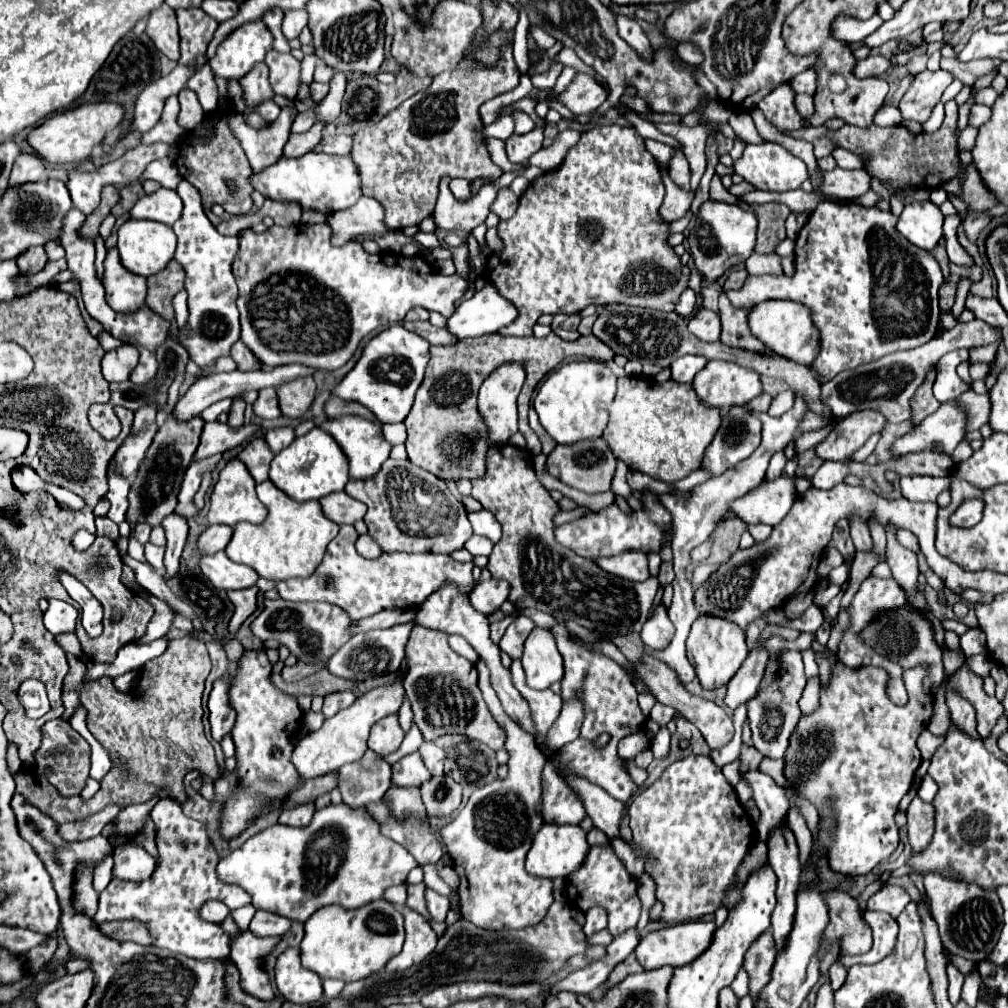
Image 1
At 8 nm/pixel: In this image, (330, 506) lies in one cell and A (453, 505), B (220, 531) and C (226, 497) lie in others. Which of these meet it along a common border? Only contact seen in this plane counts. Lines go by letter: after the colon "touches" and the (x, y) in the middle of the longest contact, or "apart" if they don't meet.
A: touches (357, 499)
B: apart
C: apart

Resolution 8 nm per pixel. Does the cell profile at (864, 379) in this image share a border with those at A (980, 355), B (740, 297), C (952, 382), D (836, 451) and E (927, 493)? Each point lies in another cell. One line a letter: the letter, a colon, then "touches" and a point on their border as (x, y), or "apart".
A: touches (983, 346)
B: touches (882, 357)
C: touches (948, 353)
D: touches (867, 409)
E: apart

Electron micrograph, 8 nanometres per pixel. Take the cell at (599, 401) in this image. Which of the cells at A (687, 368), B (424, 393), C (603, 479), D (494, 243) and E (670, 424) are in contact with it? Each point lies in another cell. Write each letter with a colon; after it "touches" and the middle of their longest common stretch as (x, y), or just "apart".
A: apart
B: touches (540, 383)
C: touches (578, 441)
D: apart
E: touches (608, 407)

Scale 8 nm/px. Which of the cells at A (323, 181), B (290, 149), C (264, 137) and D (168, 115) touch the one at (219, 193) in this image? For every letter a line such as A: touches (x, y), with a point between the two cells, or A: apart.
A: touches (250, 182)
B: apart
C: touches (239, 141)
D: touches (181, 138)

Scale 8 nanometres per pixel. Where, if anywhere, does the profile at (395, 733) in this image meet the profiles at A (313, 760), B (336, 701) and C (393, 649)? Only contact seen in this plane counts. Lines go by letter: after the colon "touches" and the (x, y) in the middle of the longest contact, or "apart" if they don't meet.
A: touches (375, 723)
B: apart
C: apart

